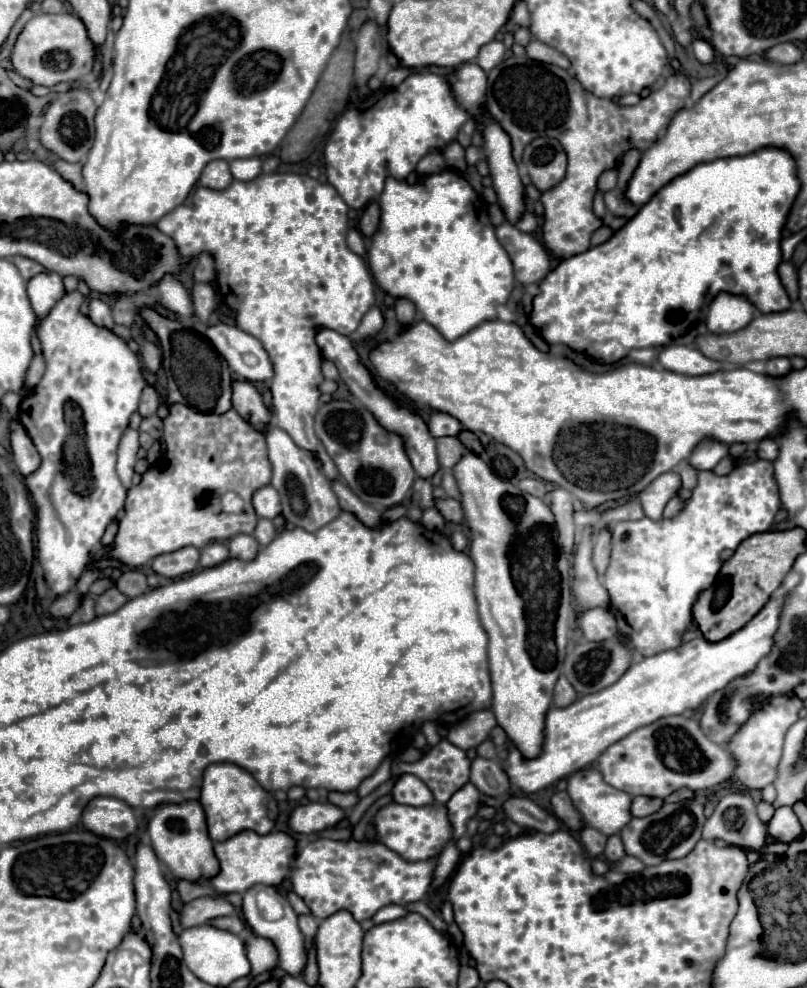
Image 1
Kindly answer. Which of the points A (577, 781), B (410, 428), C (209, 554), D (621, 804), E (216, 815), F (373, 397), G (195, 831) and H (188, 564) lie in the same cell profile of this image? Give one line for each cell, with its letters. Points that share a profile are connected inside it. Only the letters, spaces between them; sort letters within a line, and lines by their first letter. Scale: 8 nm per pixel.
A D
B F
C
E
G
H

